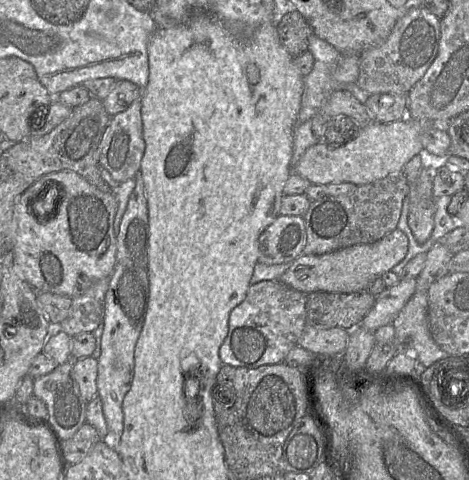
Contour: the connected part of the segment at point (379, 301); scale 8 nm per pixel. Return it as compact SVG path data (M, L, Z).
M404 278L398 284L386 288L376 296L374 306L363 318L360 325L375 332L381 326L392 324L416 292L416 283L416 278Z

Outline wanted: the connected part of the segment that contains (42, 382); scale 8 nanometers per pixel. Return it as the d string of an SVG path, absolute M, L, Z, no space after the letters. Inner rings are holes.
M74 358L58 365L51 373L34 379L34 396L42 400L48 409L48 422L54 427L63 440L70 439L86 423L88 402L82 397L79 387L73 378Z

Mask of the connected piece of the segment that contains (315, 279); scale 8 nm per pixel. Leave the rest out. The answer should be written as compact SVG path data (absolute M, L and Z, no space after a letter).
M396 228L373 243L352 245L322 255L302 254L291 263L290 268L278 280L305 294L317 291L352 293L367 290L372 280L391 271L406 257L408 248L407 235Z

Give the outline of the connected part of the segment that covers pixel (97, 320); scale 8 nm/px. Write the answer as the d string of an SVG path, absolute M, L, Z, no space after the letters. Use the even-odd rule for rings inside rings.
M110 277L98 280L83 294L72 299L70 314L61 323L61 330L70 337L83 332L93 332L102 322L105 310L105 295Z

